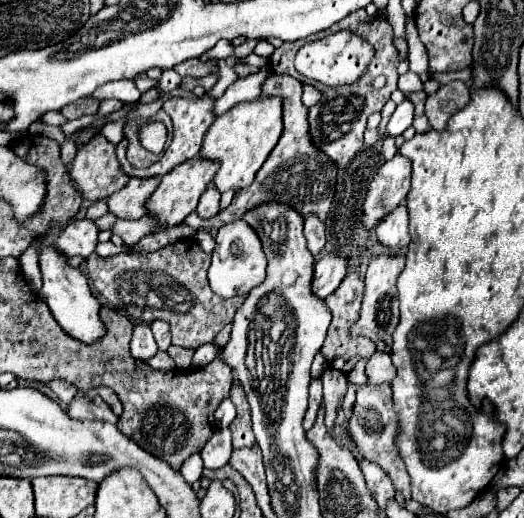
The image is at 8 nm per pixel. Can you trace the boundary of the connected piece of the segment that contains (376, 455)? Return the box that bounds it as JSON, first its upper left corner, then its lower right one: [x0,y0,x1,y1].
[348,384,411,498]

